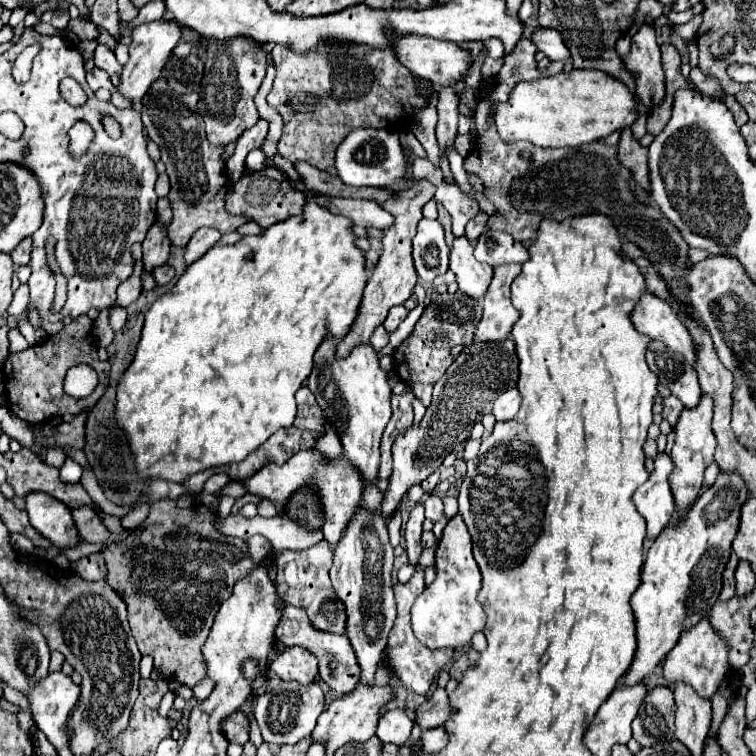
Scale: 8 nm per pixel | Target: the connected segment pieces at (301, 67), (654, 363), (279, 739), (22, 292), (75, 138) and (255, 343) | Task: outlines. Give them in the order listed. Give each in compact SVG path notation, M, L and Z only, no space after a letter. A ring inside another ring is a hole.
M348 42L330 46L334 48L314 48L306 54L296 54L288 46L276 44L276 78L268 94L268 104L284 118L278 154L292 164L302 160L318 170L334 166L334 152L352 130L390 130L394 122L396 126L408 126L426 108L426 100L416 94L418 78L398 62L392 48L382 50Z
M650 340L646 348L648 368L658 376L660 384L666 384L670 392L686 406L694 408L702 396L694 366L674 350L670 350L660 340ZM652 350L652 352L650 352Z
M280 682L274 688L268 688L258 696L254 716L262 730L262 738L266 744L296 744L304 736L312 734L318 716L324 712L324 694L318 684L294 684L294 682Z
M22 284L15 291L13 301L7 309L9 316L19 316L23 314L29 302L29 287L27 284Z
M76 122L72 128L70 128L70 152L72 156L82 156L82 152L90 146L92 138L94 138L94 132L90 128L90 124L86 122Z
M312 200L306 202L302 216L292 216L290 220L278 222L262 232L262 236L244 236L234 246L214 246L208 250L200 260L186 268L180 276L176 286L172 288L174 296L160 296L150 310L146 312L142 338L138 342L134 360L122 374L118 382L116 394L116 426L126 434L126 442L134 456L136 474L142 482L146 480L168 480L168 482L186 482L188 476L214 468L224 466L230 462L242 462L250 452L262 446L276 430L290 428L296 416L296 400L294 394L308 378L312 370L312 356L320 344L320 340L330 332L336 338L342 338L344 332L350 330L350 322L358 314L358 300L362 300L362 284L366 284L364 272L364 254L354 246L356 236L352 234L350 220L342 216L330 216L330 212L318 208Z

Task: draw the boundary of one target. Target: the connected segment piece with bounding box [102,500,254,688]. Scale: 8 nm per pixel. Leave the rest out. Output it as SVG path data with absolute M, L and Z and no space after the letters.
M162 500L154 504L152 518L158 518L152 528L138 528L132 530L130 536L122 544L112 544L102 550L106 564L108 564L108 584L124 594L124 602L128 606L128 622L132 636L138 644L138 650L142 654L154 656L154 666L162 672L164 678L176 676L178 682L184 686L194 688L204 676L206 676L206 662L202 656L202 644L210 634L214 616L220 608L220 604L230 598L232 588L238 580L242 580L252 568L254 562L248 552L248 544L244 540L232 540L228 542L222 534L218 534L210 520L210 510L206 506L194 506L188 510L178 508L170 500Z

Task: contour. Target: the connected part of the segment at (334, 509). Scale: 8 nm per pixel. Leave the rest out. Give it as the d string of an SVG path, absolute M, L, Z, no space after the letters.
M314 448L294 454L282 466L276 466L276 464L264 466L254 476L250 476L244 484L248 486L248 492L258 494L258 496L268 498L268 500L278 502L278 504L286 504L290 500L290 496L294 496L298 490L310 488L320 500L320 510L324 516L322 532L324 532L324 540L330 546L336 546L336 542L340 540L350 516L354 514L354 508L360 504L360 498L364 492L364 480L348 458L340 456L340 458L328 460Z

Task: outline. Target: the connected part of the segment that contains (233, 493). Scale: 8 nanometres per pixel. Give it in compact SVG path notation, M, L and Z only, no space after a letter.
M232 482L226 485L220 492L220 498L224 496L232 497L233 499L237 499L242 497L245 493L247 493L246 488L239 483Z

